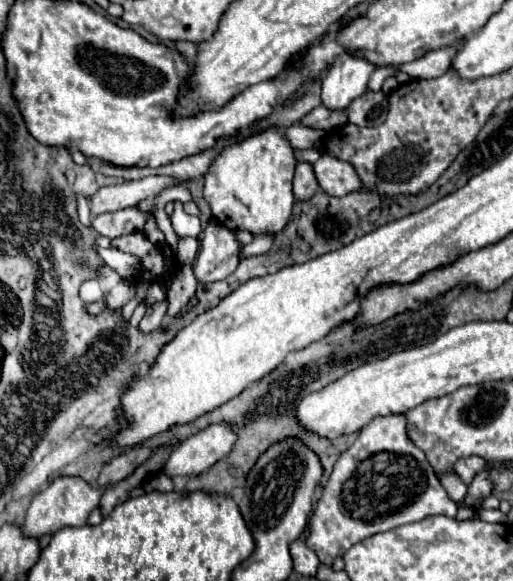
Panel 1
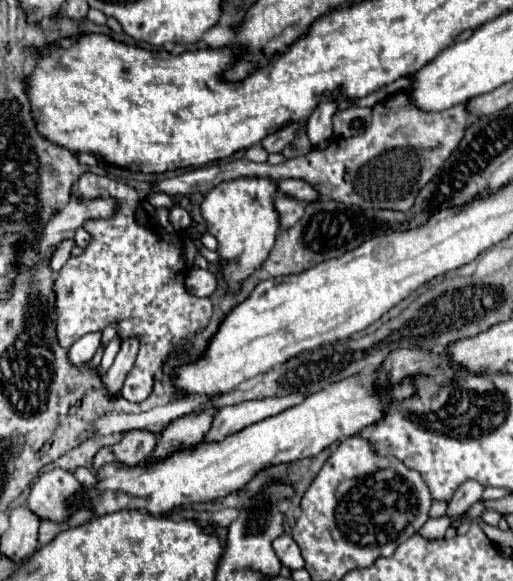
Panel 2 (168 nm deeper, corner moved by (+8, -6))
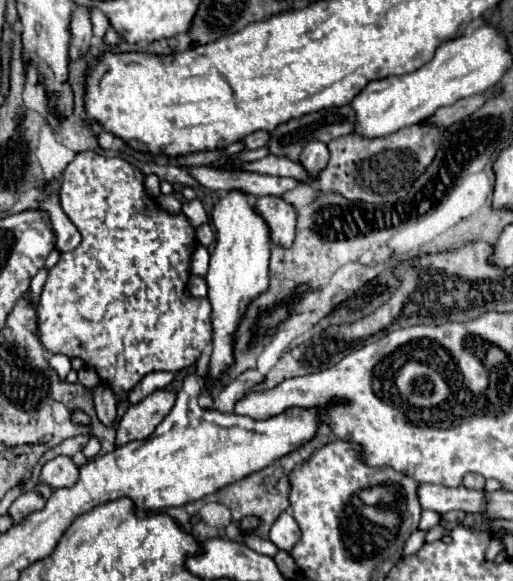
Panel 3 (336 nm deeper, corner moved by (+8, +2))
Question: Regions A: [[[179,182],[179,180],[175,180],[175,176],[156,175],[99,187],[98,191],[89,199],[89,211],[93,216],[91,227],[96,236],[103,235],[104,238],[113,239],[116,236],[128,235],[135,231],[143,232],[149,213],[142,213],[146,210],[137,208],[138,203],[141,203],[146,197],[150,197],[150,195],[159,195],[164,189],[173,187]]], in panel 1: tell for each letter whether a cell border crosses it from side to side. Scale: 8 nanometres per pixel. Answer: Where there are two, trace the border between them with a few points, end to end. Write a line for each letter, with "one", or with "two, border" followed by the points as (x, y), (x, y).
A: two, border (136, 207), (127, 206), (93, 216)

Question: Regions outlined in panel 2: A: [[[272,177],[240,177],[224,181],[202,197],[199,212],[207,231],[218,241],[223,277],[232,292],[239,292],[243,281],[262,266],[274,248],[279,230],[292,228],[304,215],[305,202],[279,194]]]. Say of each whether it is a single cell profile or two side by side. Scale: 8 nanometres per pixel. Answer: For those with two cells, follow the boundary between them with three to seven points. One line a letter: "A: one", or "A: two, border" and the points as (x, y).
A: two, border (278, 193), (274, 199), (274, 206), (279, 214), (279, 226), (281, 229)

